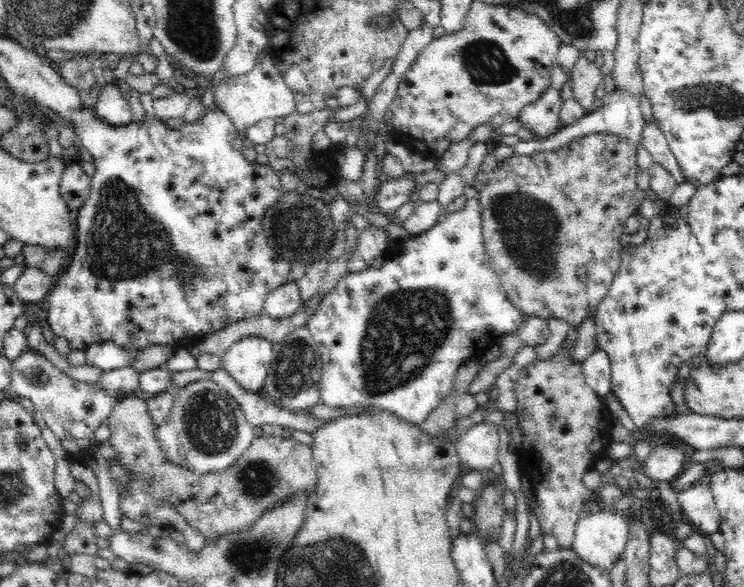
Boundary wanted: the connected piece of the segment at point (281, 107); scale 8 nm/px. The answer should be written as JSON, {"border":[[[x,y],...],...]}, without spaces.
{"border":[[[262,51],[257,56],[254,68],[242,76],[230,76],[222,78],[215,84],[215,102],[224,109],[224,114],[230,117],[233,125],[241,136],[245,137],[246,128],[255,122],[266,119],[279,120],[296,110],[295,92],[288,87],[283,74],[270,54]]]}

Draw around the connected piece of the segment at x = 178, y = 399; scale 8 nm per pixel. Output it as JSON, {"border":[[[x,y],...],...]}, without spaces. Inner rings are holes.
{"border":[[[197,380],[174,389],[176,396],[172,402],[172,408],[166,422],[157,427],[159,445],[166,452],[169,462],[194,470],[199,474],[210,472],[224,472],[228,470],[242,453],[248,450],[248,446],[254,442],[254,427],[248,423],[239,402],[218,383],[212,380]]]}

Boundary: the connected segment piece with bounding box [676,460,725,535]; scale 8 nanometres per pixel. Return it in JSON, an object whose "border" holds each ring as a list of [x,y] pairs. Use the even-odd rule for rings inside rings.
{"border":[[[718,460],[708,461],[711,464],[709,474],[692,484],[688,489],[678,492],[678,503],[682,506],[684,516],[700,533],[713,535],[720,530],[720,514],[711,492],[711,478],[715,472],[725,469]]]}

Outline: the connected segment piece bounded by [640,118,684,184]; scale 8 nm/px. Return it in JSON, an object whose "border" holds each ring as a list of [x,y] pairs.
{"border":[[[654,118],[651,122],[644,122],[642,142],[640,143],[650,152],[653,162],[664,167],[675,178],[677,184],[684,182],[682,169],[680,169],[680,165],[669,147],[665,134],[660,130]]]}

